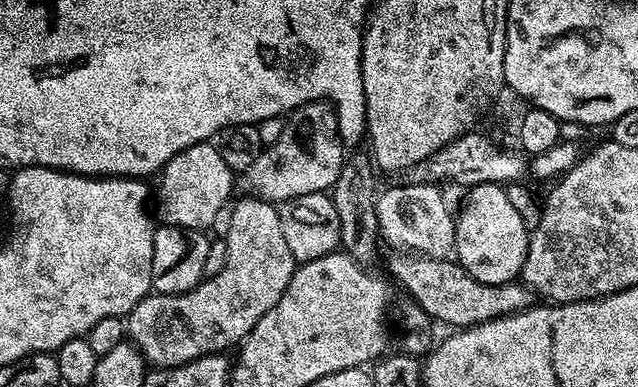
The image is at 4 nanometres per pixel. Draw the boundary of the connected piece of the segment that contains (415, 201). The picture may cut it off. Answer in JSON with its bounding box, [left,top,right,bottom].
[376,183,455,258]

